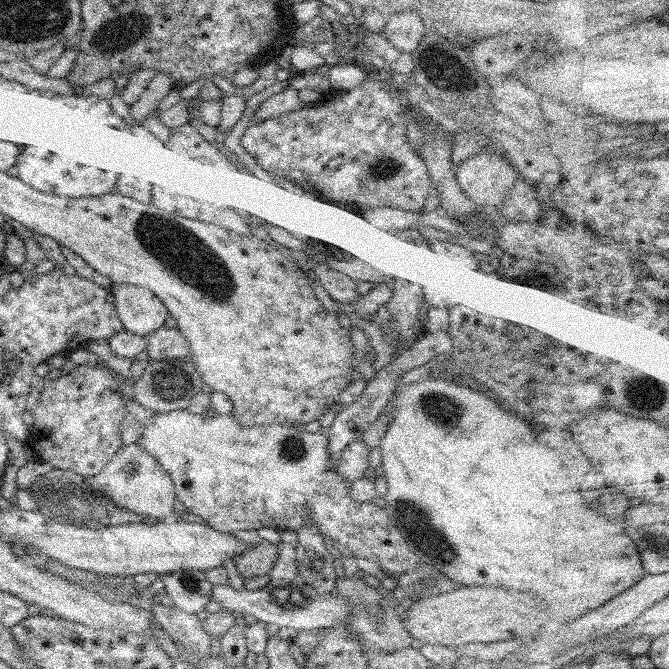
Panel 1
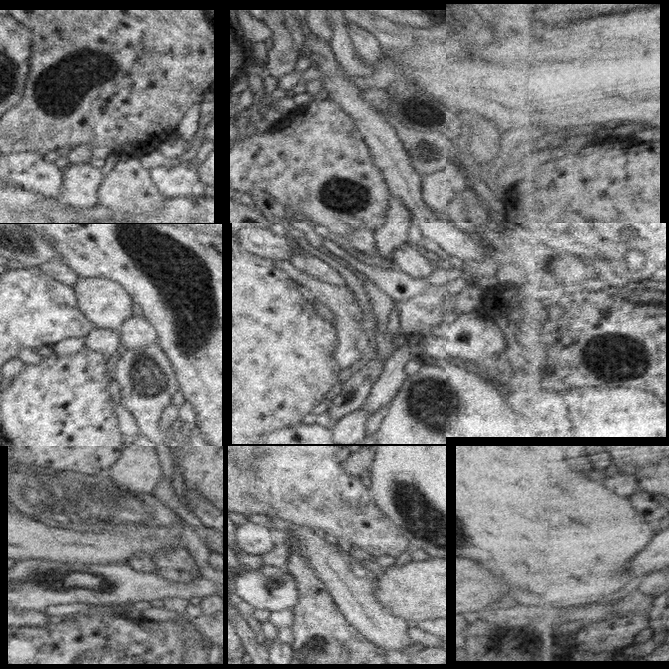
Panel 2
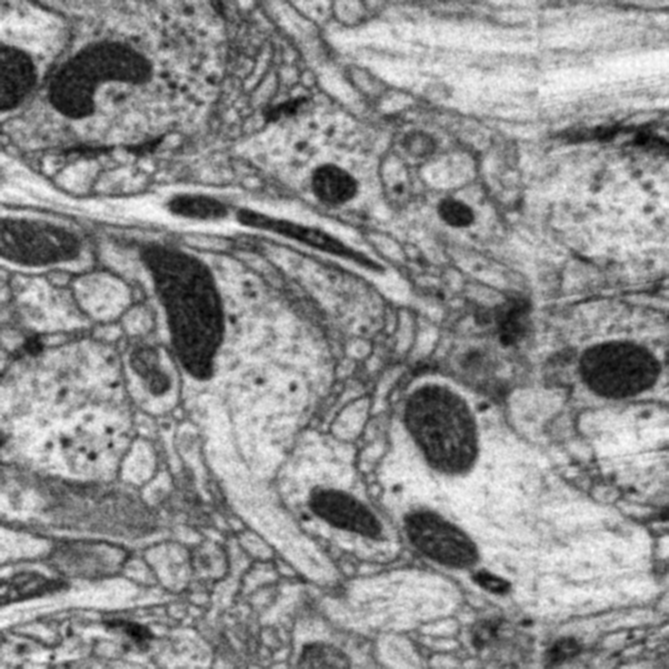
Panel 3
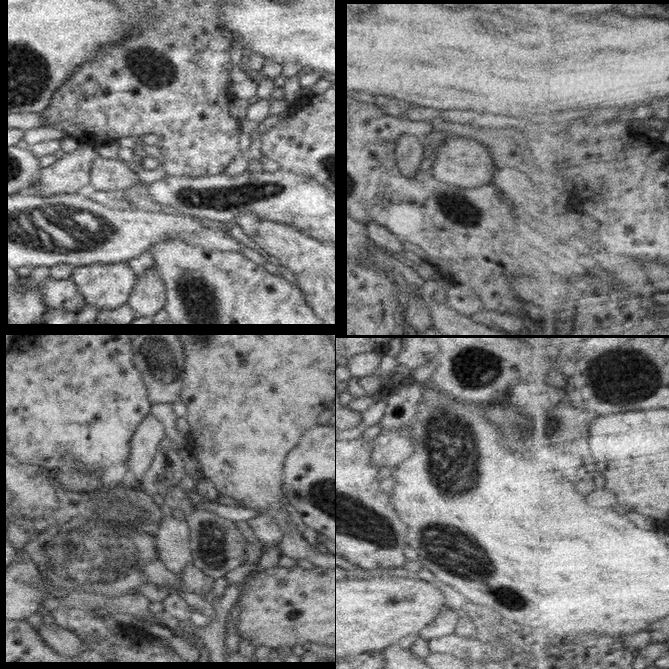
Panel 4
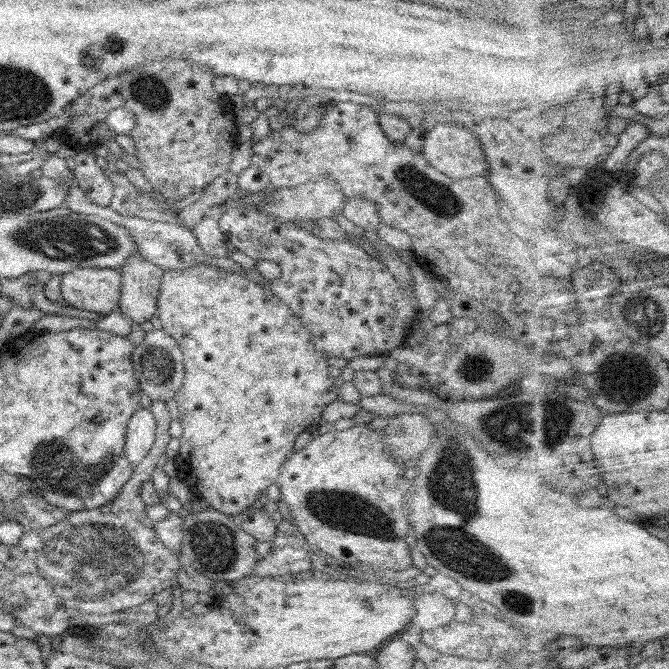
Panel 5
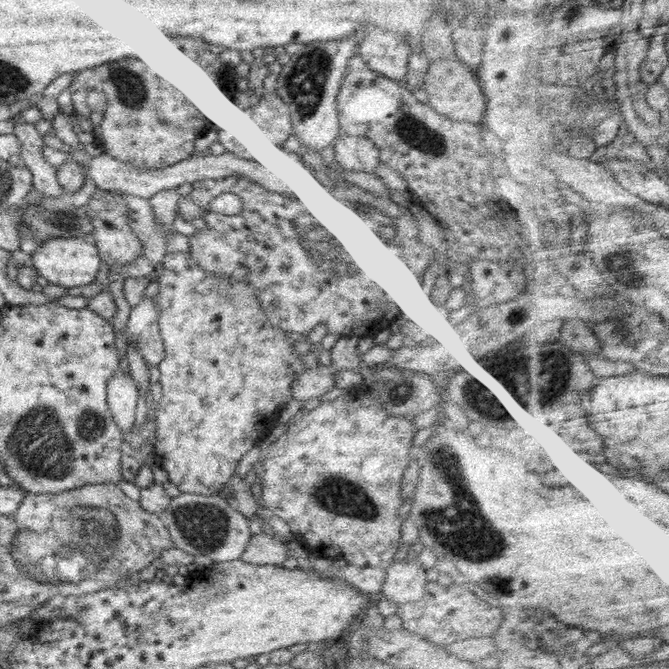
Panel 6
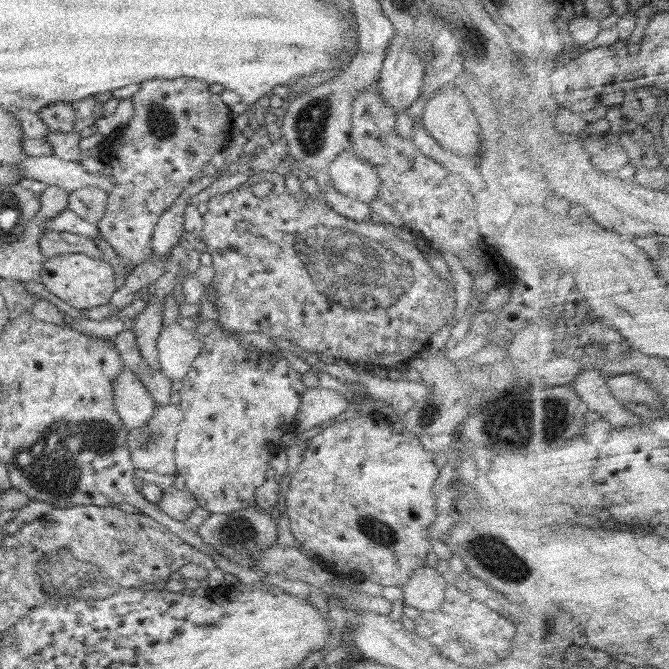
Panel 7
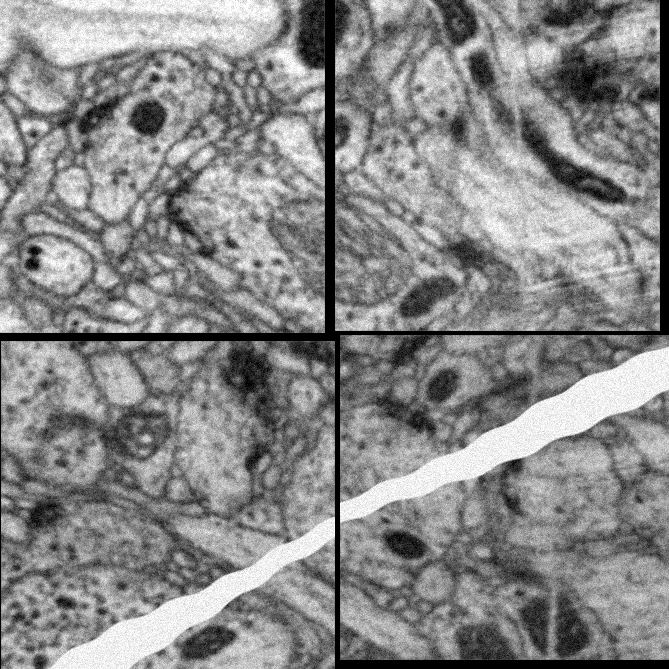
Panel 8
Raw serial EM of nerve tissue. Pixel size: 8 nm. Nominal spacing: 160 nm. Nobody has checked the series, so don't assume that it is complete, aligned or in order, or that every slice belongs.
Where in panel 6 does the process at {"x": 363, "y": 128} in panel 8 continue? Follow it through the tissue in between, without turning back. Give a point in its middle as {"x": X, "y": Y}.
{"x": 359, "y": 154}

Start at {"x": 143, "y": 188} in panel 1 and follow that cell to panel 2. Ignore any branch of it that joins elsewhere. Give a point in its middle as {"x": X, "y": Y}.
{"x": 80, "y": 190}

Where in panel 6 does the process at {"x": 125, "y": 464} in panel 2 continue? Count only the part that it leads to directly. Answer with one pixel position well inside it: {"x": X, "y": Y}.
{"x": 122, "y": 393}

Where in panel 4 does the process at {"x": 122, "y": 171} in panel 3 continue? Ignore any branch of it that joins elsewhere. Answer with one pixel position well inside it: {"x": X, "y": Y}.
{"x": 107, "y": 173}

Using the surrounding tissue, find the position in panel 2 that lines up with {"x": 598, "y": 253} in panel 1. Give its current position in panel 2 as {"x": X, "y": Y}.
{"x": 556, "y": 253}

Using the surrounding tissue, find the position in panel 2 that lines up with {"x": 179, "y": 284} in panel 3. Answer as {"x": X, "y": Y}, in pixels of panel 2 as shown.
{"x": 177, "y": 285}

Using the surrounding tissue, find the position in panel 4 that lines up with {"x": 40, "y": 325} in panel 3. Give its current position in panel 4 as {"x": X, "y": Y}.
{"x": 48, "y": 314}

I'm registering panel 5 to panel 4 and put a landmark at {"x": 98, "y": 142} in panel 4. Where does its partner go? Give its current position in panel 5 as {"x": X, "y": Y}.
{"x": 90, "y": 153}

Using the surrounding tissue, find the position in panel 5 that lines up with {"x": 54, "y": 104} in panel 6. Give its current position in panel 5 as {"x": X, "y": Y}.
{"x": 78, "y": 122}

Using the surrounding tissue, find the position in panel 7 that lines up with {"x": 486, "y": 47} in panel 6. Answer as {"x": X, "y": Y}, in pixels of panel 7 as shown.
{"x": 489, "y": 94}

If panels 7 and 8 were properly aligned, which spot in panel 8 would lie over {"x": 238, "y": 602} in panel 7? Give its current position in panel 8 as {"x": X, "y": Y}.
{"x": 243, "y": 617}

